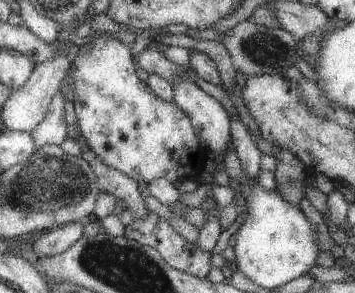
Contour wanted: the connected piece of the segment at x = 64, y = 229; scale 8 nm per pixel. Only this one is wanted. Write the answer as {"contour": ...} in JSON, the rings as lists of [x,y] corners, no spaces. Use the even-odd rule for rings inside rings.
{"contour":[[[73,222],[56,226],[50,231],[44,232],[34,241],[32,249],[38,258],[65,252],[76,240],[83,237],[86,222]]]}

